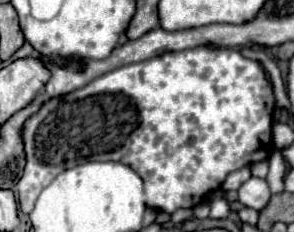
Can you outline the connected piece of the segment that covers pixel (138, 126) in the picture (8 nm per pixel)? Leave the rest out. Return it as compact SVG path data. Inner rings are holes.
M194 47L194 49L186 49L186 51L174 51L174 53L164 53L140 63L130 63L124 67L118 67L114 71L104 73L102 77L90 81L86 87L76 89L72 93L60 95L60 97L52 97L48 101L42 103L42 107L28 117L28 121L22 125L20 129L20 137L24 143L24 153L26 153L26 165L24 165L24 175L20 177L20 181L16 183L18 195L20 195L20 211L22 213L30 213L40 191L52 183L52 179L56 175L60 175L66 169L72 169L80 163L86 161L120 161L128 167L132 167L144 181L144 191L146 191L146 205L152 209L164 209L166 213L174 213L180 207L194 207L198 203L204 201L204 195L218 189L222 185L222 181L226 179L228 173L268 159L270 153L274 151L274 143L272 143L272 113L274 113L274 95L272 95L272 85L266 77L266 71L262 69L262 65L254 59L244 57L240 51L234 49L220 49L220 47Z

